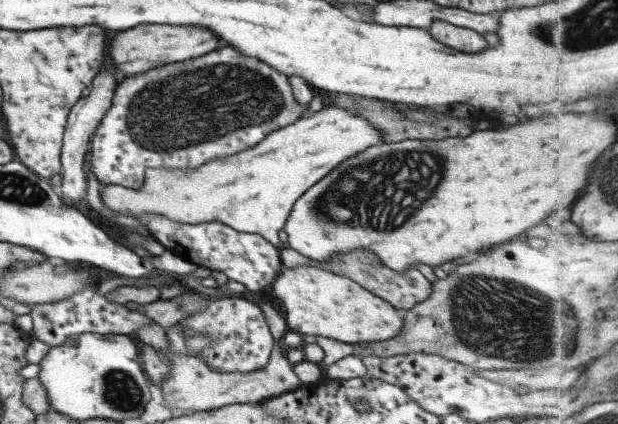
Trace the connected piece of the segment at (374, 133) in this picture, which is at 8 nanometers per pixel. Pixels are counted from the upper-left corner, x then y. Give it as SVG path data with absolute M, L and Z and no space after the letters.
M325 105L318 112L296 120L293 124L284 125L265 136L255 148L239 152L223 160L211 160L209 164L197 170L146 170L145 181L139 191L125 189L119 185L105 185L99 190L101 199L108 210L121 215L141 218L156 214L179 224L219 223L225 224L242 233L260 234L278 250L283 248L279 233L287 223L293 206L309 188L337 168L347 158L363 152L369 146L383 144L381 132L373 128L374 124L353 111L333 105Z

